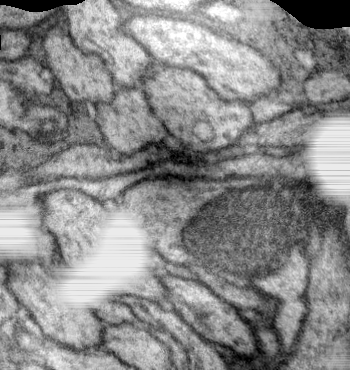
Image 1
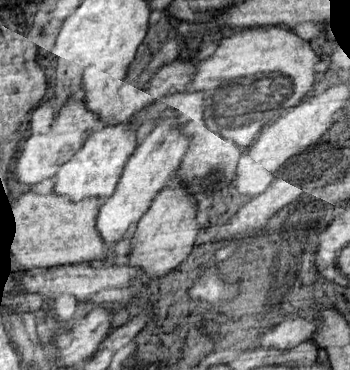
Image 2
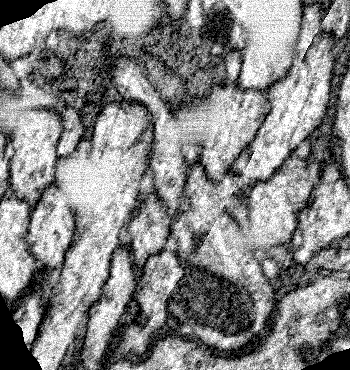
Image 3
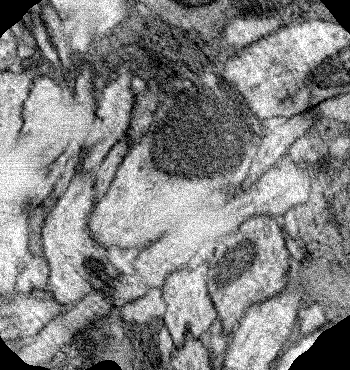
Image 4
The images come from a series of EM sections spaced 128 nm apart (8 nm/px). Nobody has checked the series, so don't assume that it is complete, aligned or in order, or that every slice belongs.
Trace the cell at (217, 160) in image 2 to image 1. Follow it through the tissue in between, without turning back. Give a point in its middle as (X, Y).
(80, 78)

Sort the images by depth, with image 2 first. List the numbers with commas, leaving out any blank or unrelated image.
2, 3, 1, 4

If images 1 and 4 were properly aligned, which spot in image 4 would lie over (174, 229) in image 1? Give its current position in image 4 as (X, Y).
(166, 158)

